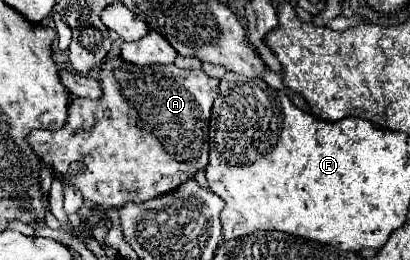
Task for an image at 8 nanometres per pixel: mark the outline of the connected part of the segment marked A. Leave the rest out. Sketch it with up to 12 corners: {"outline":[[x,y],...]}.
{"outline":[[113,56],[29,134],[101,208],[207,168],[219,80]]}

